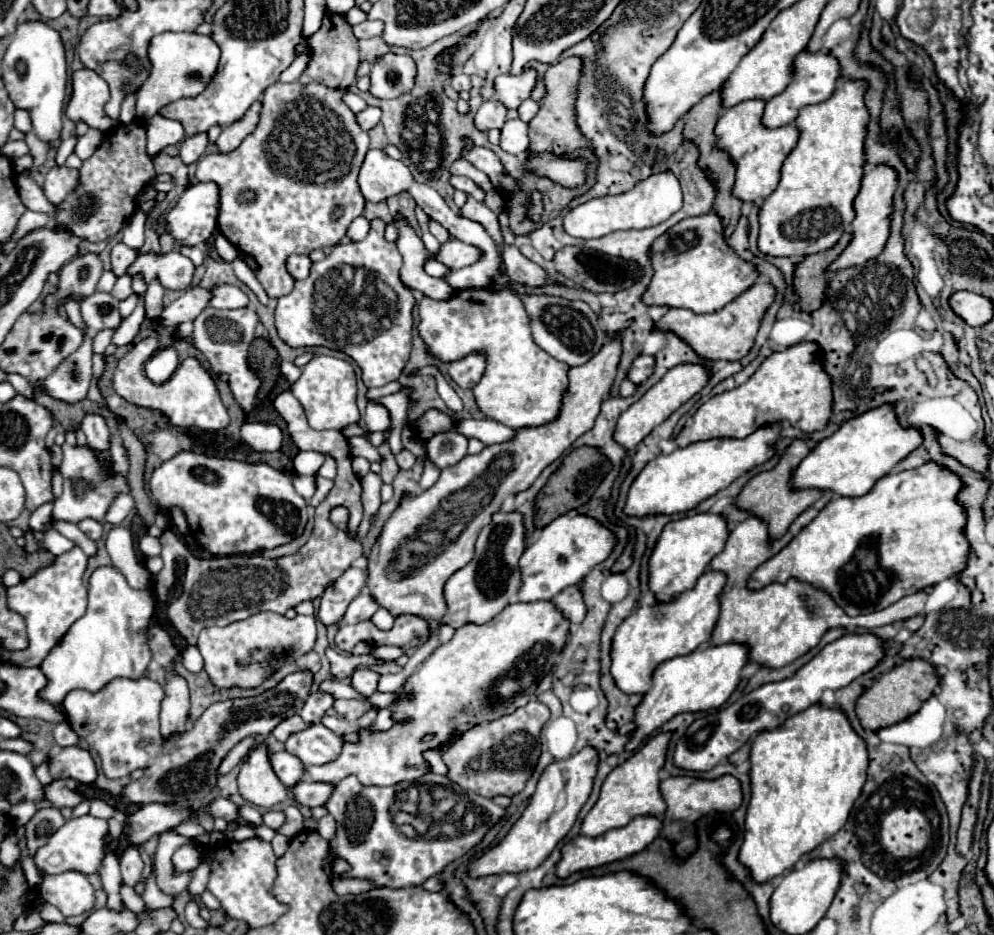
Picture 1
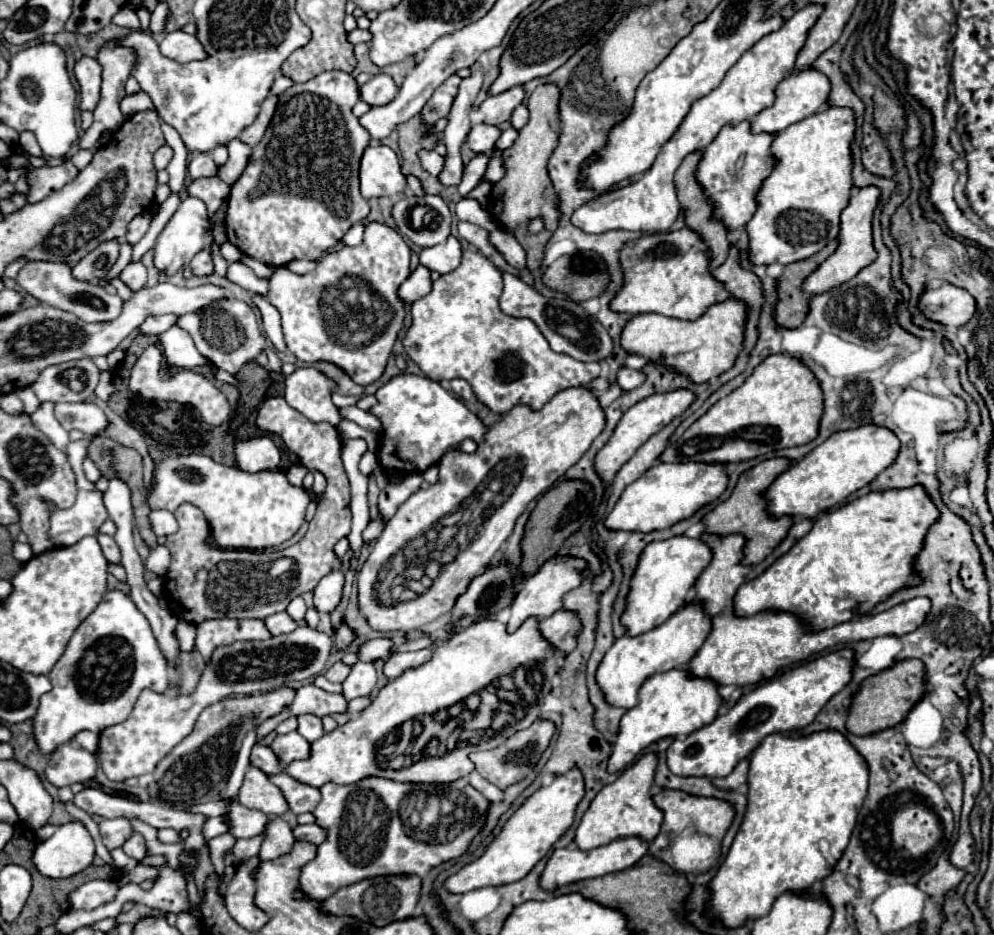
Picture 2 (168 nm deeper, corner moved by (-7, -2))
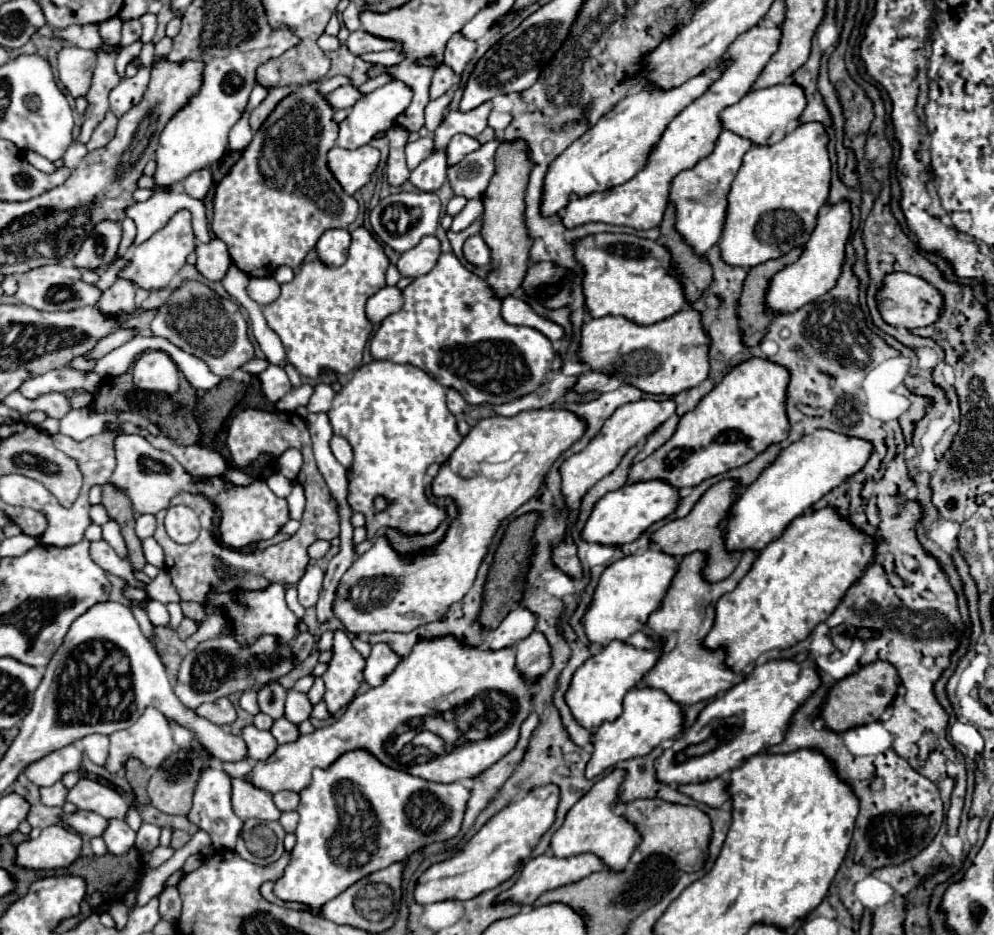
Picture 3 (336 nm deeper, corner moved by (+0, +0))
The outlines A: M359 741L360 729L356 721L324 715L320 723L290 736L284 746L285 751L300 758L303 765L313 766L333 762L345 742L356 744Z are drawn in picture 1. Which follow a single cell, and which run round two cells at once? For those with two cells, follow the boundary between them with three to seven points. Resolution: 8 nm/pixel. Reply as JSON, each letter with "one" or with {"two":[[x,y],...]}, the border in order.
{"A":{"two":[[320,723],[332,729],[345,741]]}}

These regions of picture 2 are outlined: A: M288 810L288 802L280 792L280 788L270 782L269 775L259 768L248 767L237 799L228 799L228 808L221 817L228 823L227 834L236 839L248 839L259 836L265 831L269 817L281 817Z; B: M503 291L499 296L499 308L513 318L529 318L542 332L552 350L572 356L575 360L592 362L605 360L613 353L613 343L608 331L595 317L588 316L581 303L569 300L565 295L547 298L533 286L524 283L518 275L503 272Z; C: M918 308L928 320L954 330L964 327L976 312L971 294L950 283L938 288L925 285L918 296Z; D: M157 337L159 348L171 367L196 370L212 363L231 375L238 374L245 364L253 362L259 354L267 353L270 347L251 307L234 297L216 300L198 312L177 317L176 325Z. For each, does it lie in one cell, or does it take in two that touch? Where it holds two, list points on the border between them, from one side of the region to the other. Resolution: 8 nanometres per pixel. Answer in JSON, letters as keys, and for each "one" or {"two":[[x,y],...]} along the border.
{"A":{"two":[[236,799],[246,807],[258,809],[269,816]]},"B":"one","C":"one","D":{"two":[[176,325],[189,335],[195,347],[211,362]]}}

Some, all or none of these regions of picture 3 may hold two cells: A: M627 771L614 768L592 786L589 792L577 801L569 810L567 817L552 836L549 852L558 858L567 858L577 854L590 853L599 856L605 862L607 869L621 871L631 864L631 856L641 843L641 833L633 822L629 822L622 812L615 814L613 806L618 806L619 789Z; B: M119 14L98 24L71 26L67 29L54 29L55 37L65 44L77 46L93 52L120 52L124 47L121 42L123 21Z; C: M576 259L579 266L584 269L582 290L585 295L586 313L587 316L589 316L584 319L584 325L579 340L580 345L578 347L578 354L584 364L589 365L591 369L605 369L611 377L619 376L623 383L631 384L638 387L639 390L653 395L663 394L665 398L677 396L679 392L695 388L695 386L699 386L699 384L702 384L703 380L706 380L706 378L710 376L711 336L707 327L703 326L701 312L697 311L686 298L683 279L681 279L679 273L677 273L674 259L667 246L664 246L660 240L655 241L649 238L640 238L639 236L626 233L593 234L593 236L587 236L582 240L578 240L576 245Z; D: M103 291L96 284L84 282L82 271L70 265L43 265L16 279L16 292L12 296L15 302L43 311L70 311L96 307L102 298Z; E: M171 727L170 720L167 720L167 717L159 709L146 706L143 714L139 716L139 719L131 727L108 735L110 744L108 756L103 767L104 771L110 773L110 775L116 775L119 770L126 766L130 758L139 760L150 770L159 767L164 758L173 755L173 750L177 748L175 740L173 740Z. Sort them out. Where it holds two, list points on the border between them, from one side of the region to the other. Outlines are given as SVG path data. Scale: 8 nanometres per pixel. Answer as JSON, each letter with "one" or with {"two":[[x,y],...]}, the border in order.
{"A":"one","B":{"two":[[98,25],[98,32],[110,45],[121,44]]},"C":{"two":[[691,306],[650,324],[638,323],[623,315],[589,317]]},"D":"one","E":"one"}

